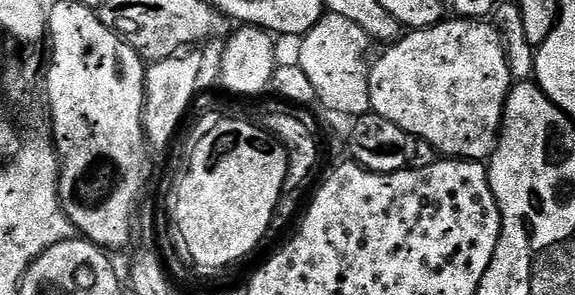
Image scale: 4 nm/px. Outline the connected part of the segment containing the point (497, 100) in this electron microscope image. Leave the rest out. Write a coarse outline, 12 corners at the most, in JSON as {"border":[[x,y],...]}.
{"border":[[445,19],[371,66],[371,112],[487,162],[514,80],[499,29]]}

